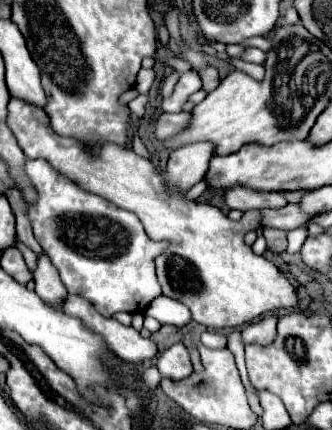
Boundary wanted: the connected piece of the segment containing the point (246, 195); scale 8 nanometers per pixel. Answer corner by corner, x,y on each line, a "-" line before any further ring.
232,186
224,192
224,202
236,210
252,210
252,208
282,208
286,206
286,198
280,192
258,192
248,186

